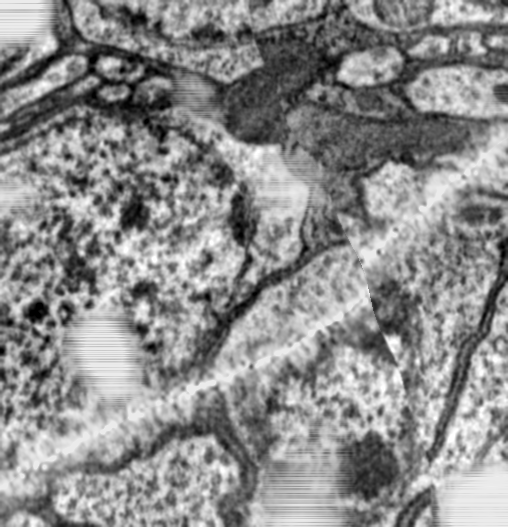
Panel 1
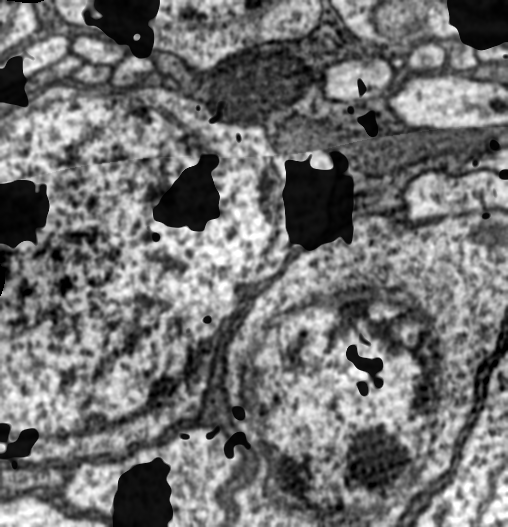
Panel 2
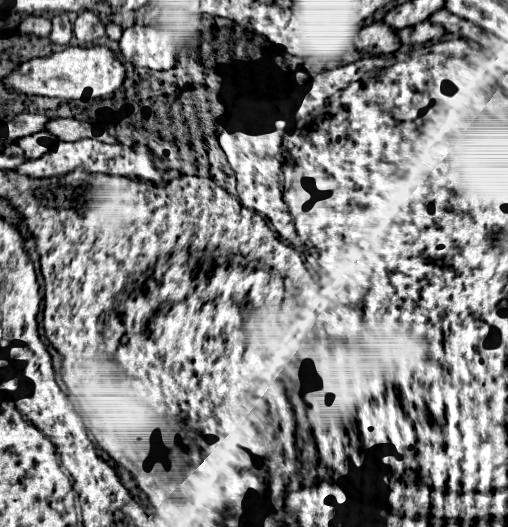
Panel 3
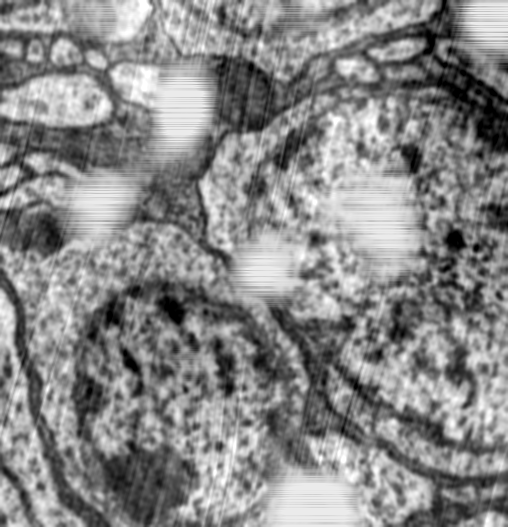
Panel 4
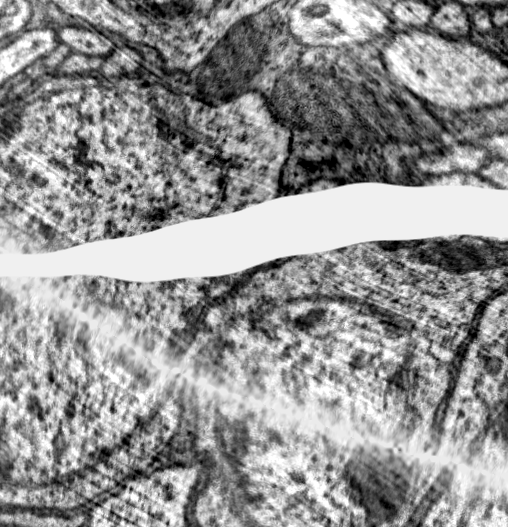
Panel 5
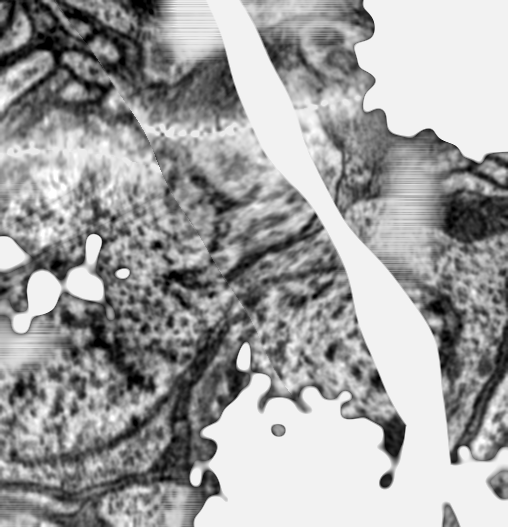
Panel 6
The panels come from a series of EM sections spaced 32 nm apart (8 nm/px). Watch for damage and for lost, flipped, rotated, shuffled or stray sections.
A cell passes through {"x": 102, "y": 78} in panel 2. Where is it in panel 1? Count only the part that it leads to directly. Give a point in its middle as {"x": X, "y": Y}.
{"x": 110, "y": 94}

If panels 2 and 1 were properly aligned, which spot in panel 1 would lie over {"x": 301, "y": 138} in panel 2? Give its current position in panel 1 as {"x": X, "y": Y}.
{"x": 307, "y": 126}

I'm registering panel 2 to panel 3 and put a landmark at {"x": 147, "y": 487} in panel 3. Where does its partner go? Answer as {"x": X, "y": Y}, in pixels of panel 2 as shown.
{"x": 404, "y": 509}

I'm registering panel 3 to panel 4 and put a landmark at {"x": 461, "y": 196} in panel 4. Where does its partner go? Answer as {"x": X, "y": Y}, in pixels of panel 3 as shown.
{"x": 458, "y": 218}

